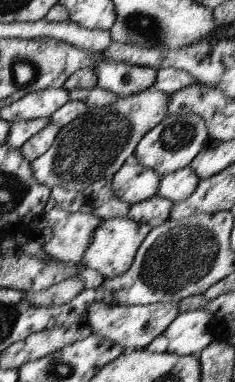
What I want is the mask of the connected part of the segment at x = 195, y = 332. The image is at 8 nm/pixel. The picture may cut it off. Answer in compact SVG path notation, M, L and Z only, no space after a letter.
M190 310L179 313L164 330L169 340L167 352L179 356L197 356L213 341L209 323L213 314L207 310Z

